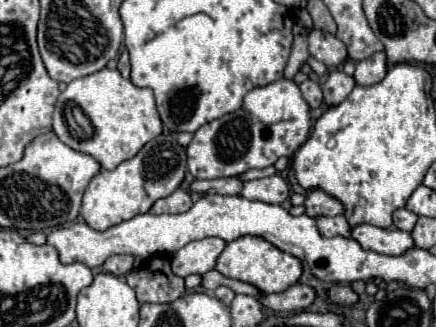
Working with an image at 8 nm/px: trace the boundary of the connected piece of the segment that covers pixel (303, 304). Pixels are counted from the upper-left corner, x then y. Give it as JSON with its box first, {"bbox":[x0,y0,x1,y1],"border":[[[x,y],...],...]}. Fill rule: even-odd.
{"bbox":[261,283,317,311],"border":[[[297,283],[283,293],[265,295],[261,303],[265,307],[271,307],[273,311],[303,311],[315,301],[315,297],[317,297],[317,291],[313,287]]]}

